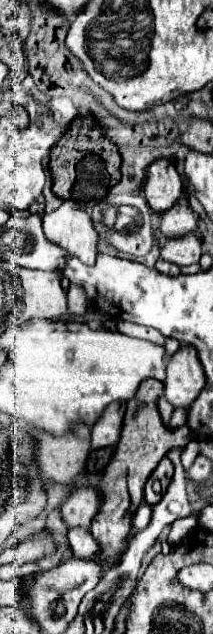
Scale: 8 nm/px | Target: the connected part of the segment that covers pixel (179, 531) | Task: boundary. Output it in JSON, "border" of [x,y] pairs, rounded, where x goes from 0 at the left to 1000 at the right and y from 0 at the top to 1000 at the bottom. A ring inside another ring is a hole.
{"border":[[[831,819],[803,825],[803,838],[793,838],[793,860],[831,860],[897,834],[915,831],[915,822],[906,819]]]}

